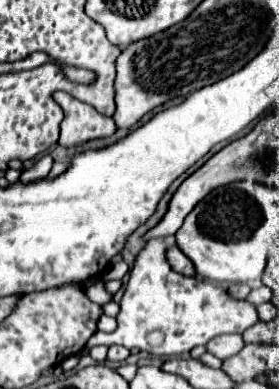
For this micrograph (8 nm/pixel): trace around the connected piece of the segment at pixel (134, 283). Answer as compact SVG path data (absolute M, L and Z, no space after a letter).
M172 235L154 237L140 251L120 301L118 329L114 333L96 333L92 337L94 345L122 345L126 349L138 347L150 355L172 357L188 353L196 345L206 345L216 335L242 333L246 327L252 327L260 321L252 303L230 297L226 289L218 285L172 271L162 255L162 251L172 245L176 245Z

